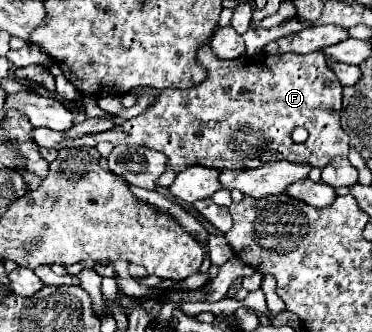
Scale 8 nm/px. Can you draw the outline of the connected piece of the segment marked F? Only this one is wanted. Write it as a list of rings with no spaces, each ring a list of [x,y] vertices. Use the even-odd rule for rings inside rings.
[[[203,45],[197,57],[199,65],[207,69],[207,81],[183,91],[161,91],[155,105],[127,119],[121,127],[83,135],[73,141],[67,139],[63,131],[33,129],[33,141],[47,149],[63,149],[67,143],[95,147],[101,141],[113,145],[143,145],[167,155],[167,167],[177,173],[189,165],[203,165],[219,171],[255,169],[275,159],[325,167],[335,157],[349,155],[349,137],[339,121],[343,87],[321,51],[311,55],[259,53],[223,61],[211,53],[209,45]],[[297,125],[309,131],[309,139],[303,145],[295,145],[291,139],[291,131]]]

